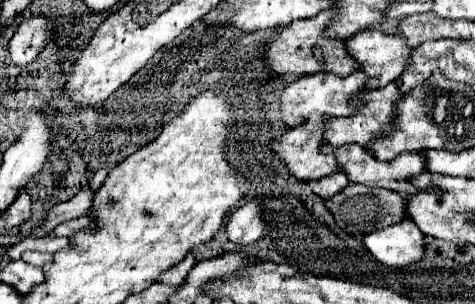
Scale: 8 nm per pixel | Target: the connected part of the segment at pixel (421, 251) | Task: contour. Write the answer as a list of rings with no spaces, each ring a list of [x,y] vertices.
[[[410,218],[364,236],[364,246],[378,262],[392,268],[414,264],[426,254],[424,234]]]

